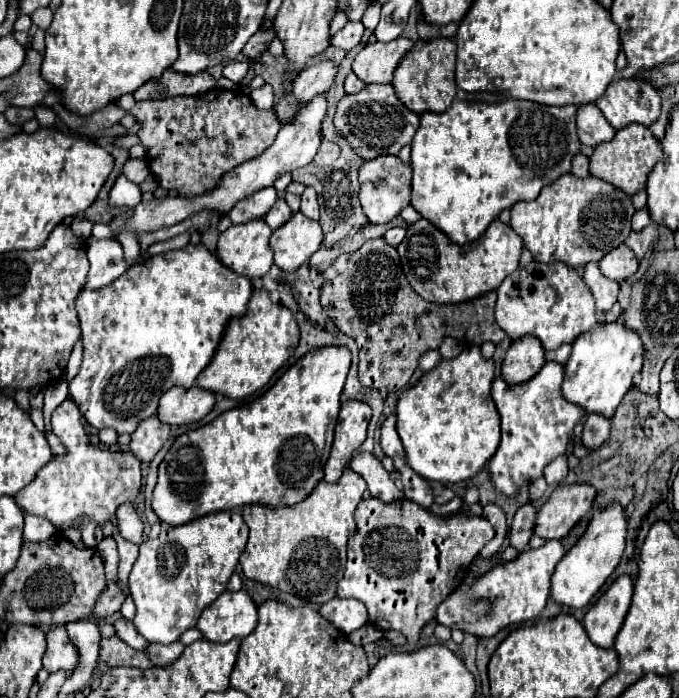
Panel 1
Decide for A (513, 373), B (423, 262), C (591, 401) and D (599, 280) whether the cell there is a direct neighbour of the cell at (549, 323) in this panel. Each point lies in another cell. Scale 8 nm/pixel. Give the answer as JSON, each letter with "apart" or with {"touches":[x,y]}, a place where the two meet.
{"A":{"touches":[534,337]},"B":{"touches":[506,276]},"C":{"touches":[586,330]},"D":{"touches":[591,293]}}

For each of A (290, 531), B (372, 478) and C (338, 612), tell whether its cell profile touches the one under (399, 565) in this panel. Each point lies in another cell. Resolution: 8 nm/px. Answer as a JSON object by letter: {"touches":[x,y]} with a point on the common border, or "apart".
{"A":{"touches":[346,546]},"B":{"touches":[387,502]},"C":{"touches":[357,600]}}

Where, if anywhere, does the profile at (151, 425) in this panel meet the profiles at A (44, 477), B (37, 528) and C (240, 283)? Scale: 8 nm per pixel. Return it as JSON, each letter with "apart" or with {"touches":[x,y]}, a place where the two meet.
{"A":{"touches":[135,454]},"B":"apart","C":{"touches":[141,421]}}

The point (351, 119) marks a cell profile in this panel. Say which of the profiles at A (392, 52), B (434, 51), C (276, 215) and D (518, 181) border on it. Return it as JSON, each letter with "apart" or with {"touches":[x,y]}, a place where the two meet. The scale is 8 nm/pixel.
{"A":{"touches":[379,83]},"B":{"touches":[403,102]},"C":"apart","D":{"touches":[416,130]}}

